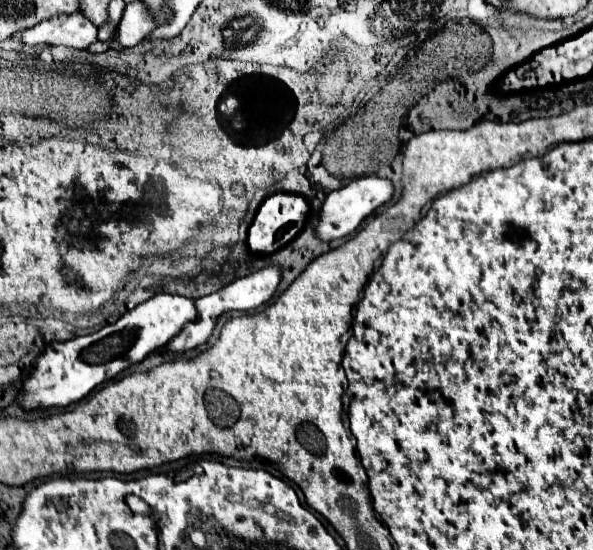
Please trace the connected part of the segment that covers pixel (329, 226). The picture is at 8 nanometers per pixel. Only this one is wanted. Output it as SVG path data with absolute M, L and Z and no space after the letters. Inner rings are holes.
M363 176L339 190L333 190L321 208L321 220L317 226L319 238L335 240L335 238L343 238L347 234L351 234L355 228L359 228L359 224L369 214L373 214L379 206L387 204L391 198L393 198L393 182L389 178L379 178L379 176Z

